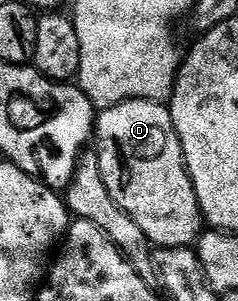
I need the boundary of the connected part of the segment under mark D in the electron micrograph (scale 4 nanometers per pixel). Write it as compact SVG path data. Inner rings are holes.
M129 99L111 107L101 108L97 112L93 138L98 139L96 154L100 161L100 177L112 193L112 201L140 225L144 237L158 249L163 247L190 247L197 244L199 235L204 230L204 220L192 177L186 168L184 149L176 133L176 125L170 116L166 103L157 103L147 99Z

